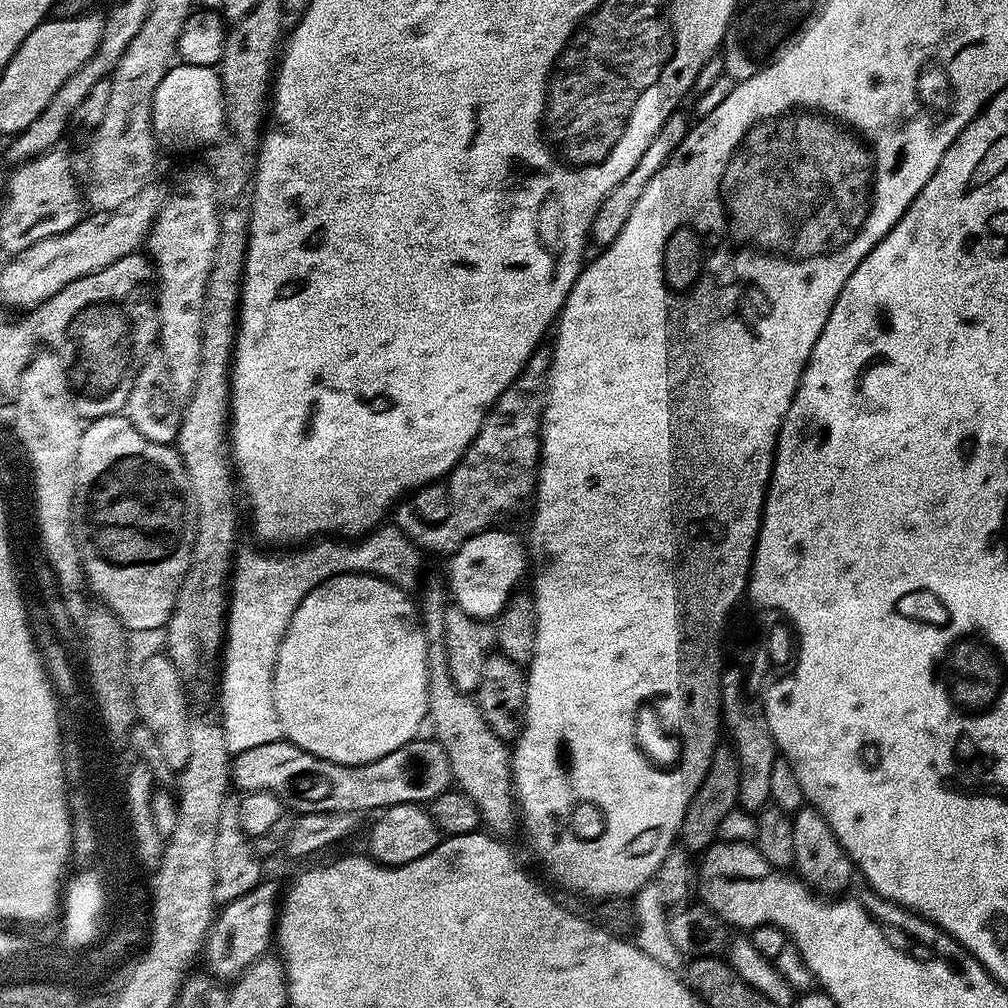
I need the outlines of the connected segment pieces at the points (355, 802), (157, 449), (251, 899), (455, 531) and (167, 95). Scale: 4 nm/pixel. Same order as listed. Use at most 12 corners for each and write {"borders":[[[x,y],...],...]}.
{"borders":[[[287,738],[237,752],[230,780],[296,814],[431,802],[446,750],[417,738],[365,764]],[[97,416],[72,528],[129,633],[163,629],[196,537],[180,453]],[[265,879],[215,913],[202,945],[220,982],[273,947],[276,884]],[[537,346],[448,473],[425,553],[533,499],[552,348]],[[177,63],[158,82],[161,145],[215,145],[224,129],[216,68]]]}

